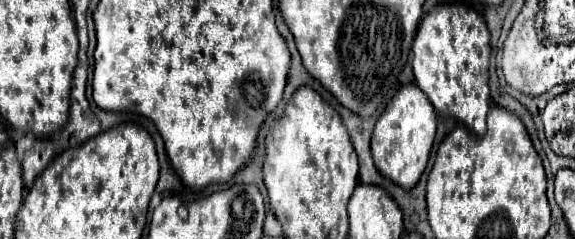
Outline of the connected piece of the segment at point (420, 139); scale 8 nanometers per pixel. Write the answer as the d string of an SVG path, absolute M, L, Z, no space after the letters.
M409 83L393 95L383 115L377 119L371 143L375 167L381 171L381 175L389 177L393 183L401 185L403 189L411 189L425 171L433 139L435 139L433 105L425 99L425 95L421 95L421 89L415 87L415 83Z

